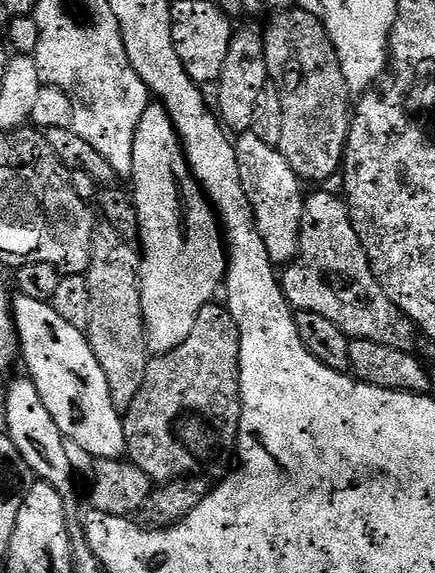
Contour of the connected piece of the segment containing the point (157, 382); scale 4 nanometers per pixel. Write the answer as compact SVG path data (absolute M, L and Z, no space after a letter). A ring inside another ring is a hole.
M206 305L202 308L202 312L198 312L198 320L194 320L194 329L191 330L190 336L186 336L186 340L182 340L182 344L178 344L178 348L165 354L149 357L146 380L142 380L142 388L138 388L138 396L134 396L134 404L130 404L130 408L123 411L124 435L128 445L127 457L135 466L142 468L142 472L146 472L153 483L176 482L180 478L203 478L205 480L216 478L215 480L220 480L233 469L234 463L237 461L240 417L242 416L242 408L240 407L240 333L238 332L238 324L231 312L228 311L227 305L216 305Z

